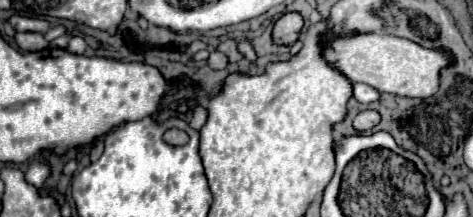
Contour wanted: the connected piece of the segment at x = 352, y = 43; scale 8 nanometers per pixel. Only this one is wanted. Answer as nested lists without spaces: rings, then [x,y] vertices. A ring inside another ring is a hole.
[[[386,32],[358,34],[350,38],[334,38],[324,52],[326,60],[352,82],[364,82],[378,92],[390,92],[406,98],[430,98],[438,92],[438,76],[442,68],[452,64],[452,56],[442,50],[422,48],[416,42]]]

